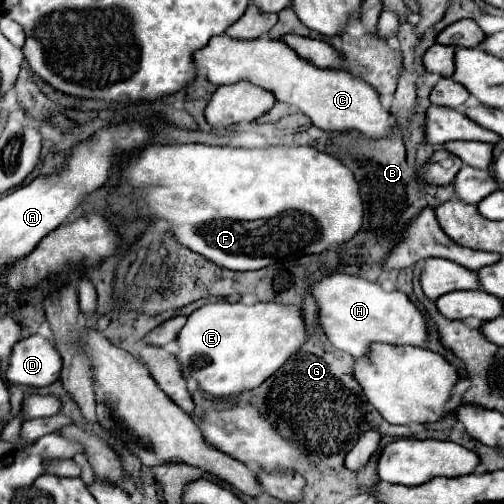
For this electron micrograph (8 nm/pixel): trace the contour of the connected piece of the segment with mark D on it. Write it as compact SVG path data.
M39 334L21 338L11 352L9 368L5 372L7 382L21 386L49 386L59 378L61 356L53 342Z

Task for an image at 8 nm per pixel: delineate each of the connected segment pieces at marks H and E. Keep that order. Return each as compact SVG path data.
M329 274L313 286L313 296L319 306L321 326L331 344L353 358L363 358L371 352L371 344L411 344L425 348L429 342L427 320L421 310L403 292L385 292L379 284L349 276Z
M215 302L205 304L203 308L195 310L187 324L181 328L177 342L179 354L177 360L181 364L191 366L191 376L197 380L199 388L211 396L231 396L243 390L253 390L263 384L271 374L275 374L293 354L297 354L303 344L307 342L309 334L303 322L303 310L293 304L277 304L277 302L257 302L257 304L243 304L243 302Z

